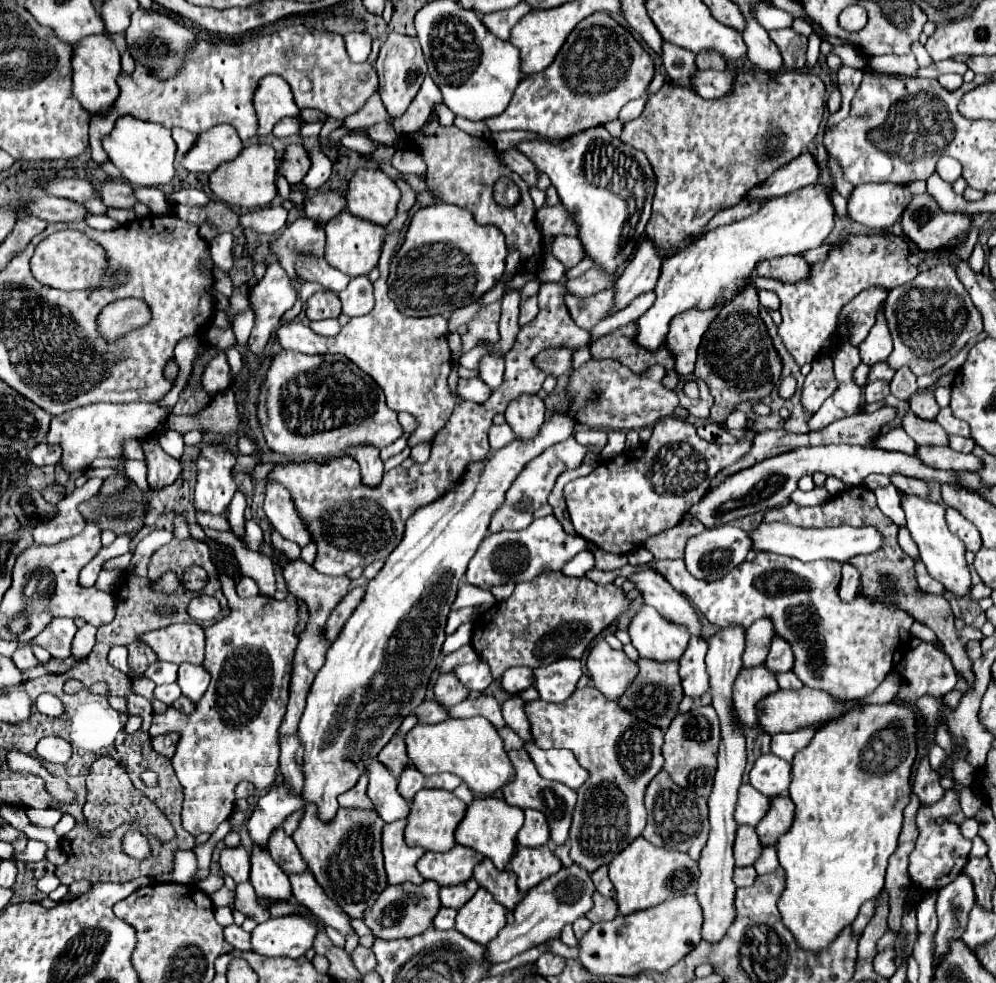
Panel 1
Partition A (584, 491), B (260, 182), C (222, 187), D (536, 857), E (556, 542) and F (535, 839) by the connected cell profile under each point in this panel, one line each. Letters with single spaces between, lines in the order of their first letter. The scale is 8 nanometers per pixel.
A
B C
D
E
F

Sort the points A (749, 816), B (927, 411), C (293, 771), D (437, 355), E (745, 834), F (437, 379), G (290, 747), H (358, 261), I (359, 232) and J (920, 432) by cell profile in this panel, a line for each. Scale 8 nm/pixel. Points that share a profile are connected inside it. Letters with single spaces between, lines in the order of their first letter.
A
B
C G
D F
E
H I
J

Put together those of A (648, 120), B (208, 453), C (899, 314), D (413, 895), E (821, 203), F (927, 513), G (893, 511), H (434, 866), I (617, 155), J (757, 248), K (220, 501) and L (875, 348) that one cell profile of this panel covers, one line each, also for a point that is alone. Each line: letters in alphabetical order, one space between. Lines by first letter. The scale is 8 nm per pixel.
A
B K
C
D
E J
F
G
H
I
L

